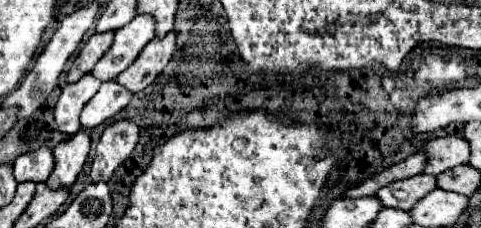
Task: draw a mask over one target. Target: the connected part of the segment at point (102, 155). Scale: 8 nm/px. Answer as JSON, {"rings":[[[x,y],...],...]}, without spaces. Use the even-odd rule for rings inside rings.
{"rings":[[[130,120],[112,122],[104,128],[90,168],[92,182],[108,182],[114,170],[132,154],[138,144],[138,128]]]}

